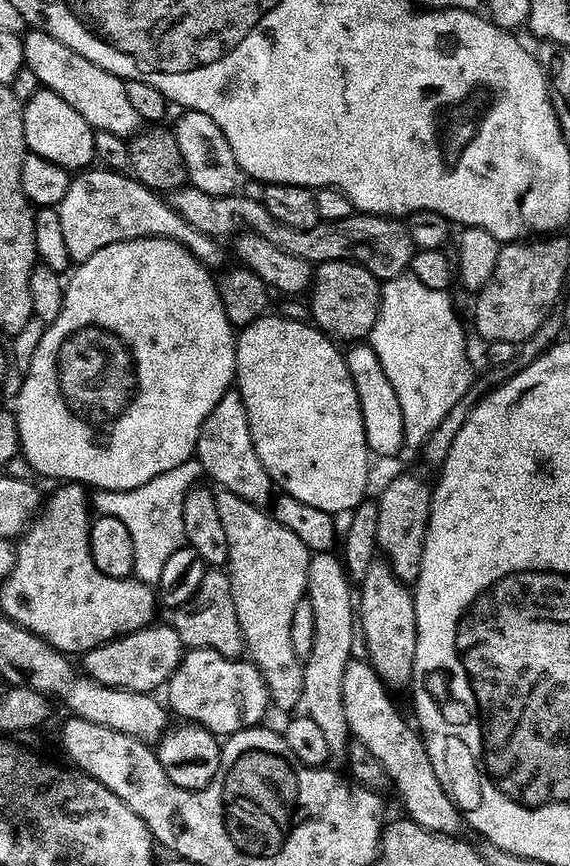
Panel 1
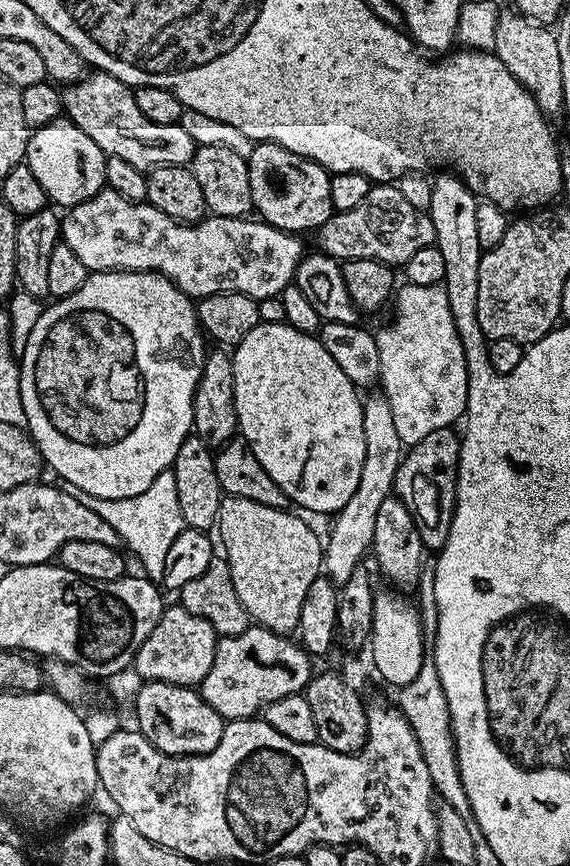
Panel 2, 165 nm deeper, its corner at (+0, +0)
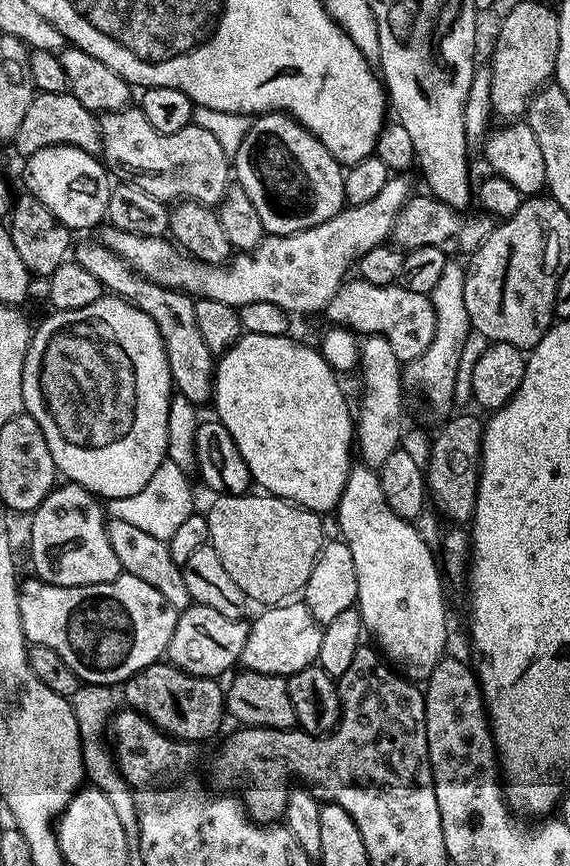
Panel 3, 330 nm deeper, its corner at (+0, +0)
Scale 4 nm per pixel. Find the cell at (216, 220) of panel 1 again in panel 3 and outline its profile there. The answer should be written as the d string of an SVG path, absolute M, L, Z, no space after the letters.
M413 194L408 197L392 227L391 243L405 252L418 250L418 246L438 246L438 250L450 258L464 258L476 252L478 246L482 246L484 239L492 233L494 220L487 212L451 208L431 194L423 195Z

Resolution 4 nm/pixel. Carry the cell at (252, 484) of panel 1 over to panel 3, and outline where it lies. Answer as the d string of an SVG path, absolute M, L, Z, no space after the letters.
M99 239L84 240L75 245L74 259L83 266L111 295L121 296L129 300L142 314L150 314L154 326L158 326L158 334L162 334L162 342L166 350L166 358L170 366L170 374L175 391L181 396L190 398L197 406L206 405L212 399L212 381L214 379L214 355L198 330L195 314L196 300L185 292L175 292L166 286L158 286L139 276L125 260L118 258L114 250L110 250Z

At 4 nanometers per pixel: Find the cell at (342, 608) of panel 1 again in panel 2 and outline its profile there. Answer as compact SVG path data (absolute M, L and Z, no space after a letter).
M376 394L363 401L362 430L366 434L366 458L362 458L362 475L358 477L358 487L350 494L350 502L335 513L332 529L323 541L324 562L323 575L333 584L339 586L354 574L356 568L365 563L366 557L372 551L374 538L374 522L378 509L387 496L393 495L396 487L396 475L402 457L405 455L405 445L400 443L398 430L394 426L394 410L390 410L390 402L383 394Z

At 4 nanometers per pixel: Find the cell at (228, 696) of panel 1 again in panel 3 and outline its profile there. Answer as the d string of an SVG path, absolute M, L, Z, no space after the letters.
M285 602L275 606L268 606L263 609L264 612L255 621L251 621L246 638L246 646L242 650L239 663L247 671L257 672L258 674L274 674L275 676L289 677L298 670L313 667L319 661L320 647L322 646L322 634L324 629L316 621L314 614L302 602Z

